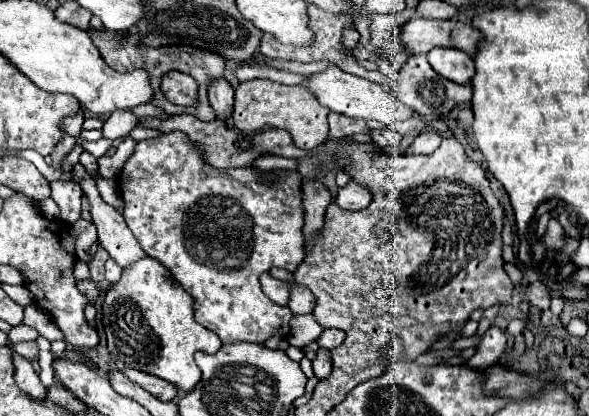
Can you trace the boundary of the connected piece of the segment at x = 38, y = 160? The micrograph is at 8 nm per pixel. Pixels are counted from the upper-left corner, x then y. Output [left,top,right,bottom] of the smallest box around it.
[17,150,71,180]

